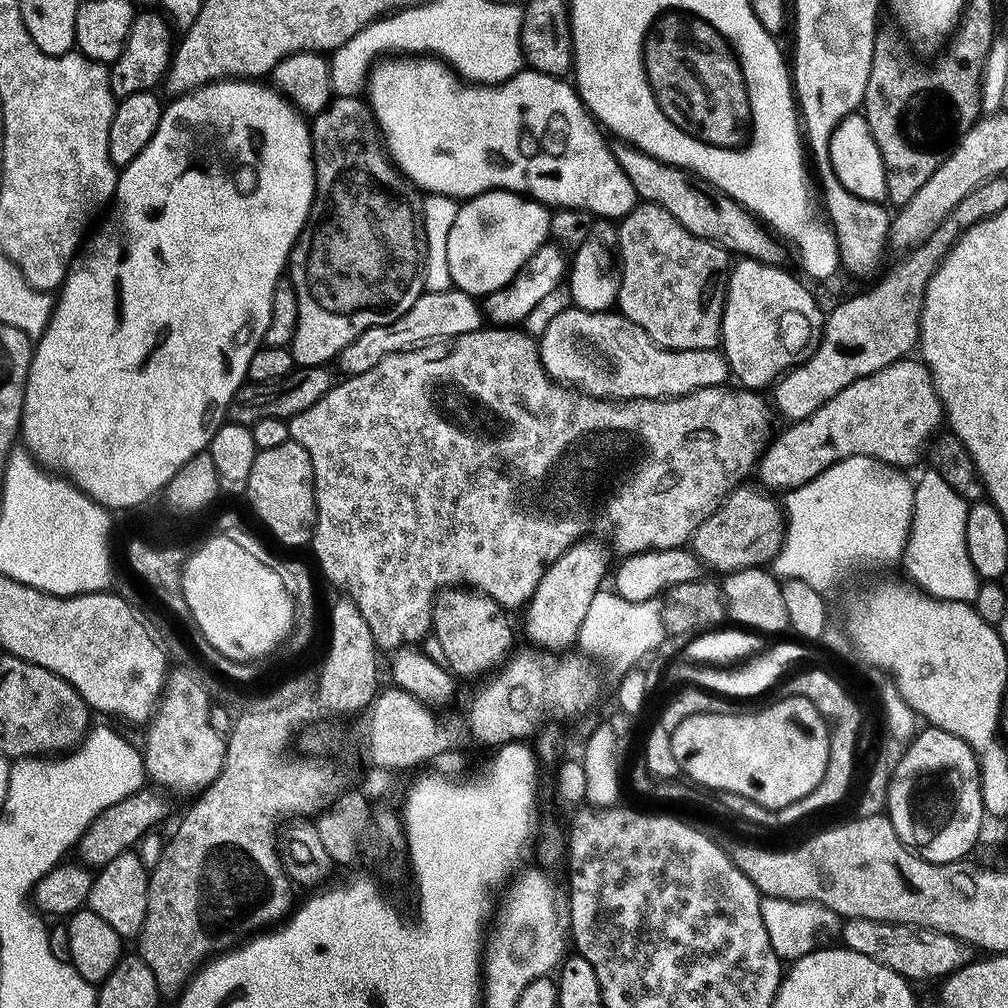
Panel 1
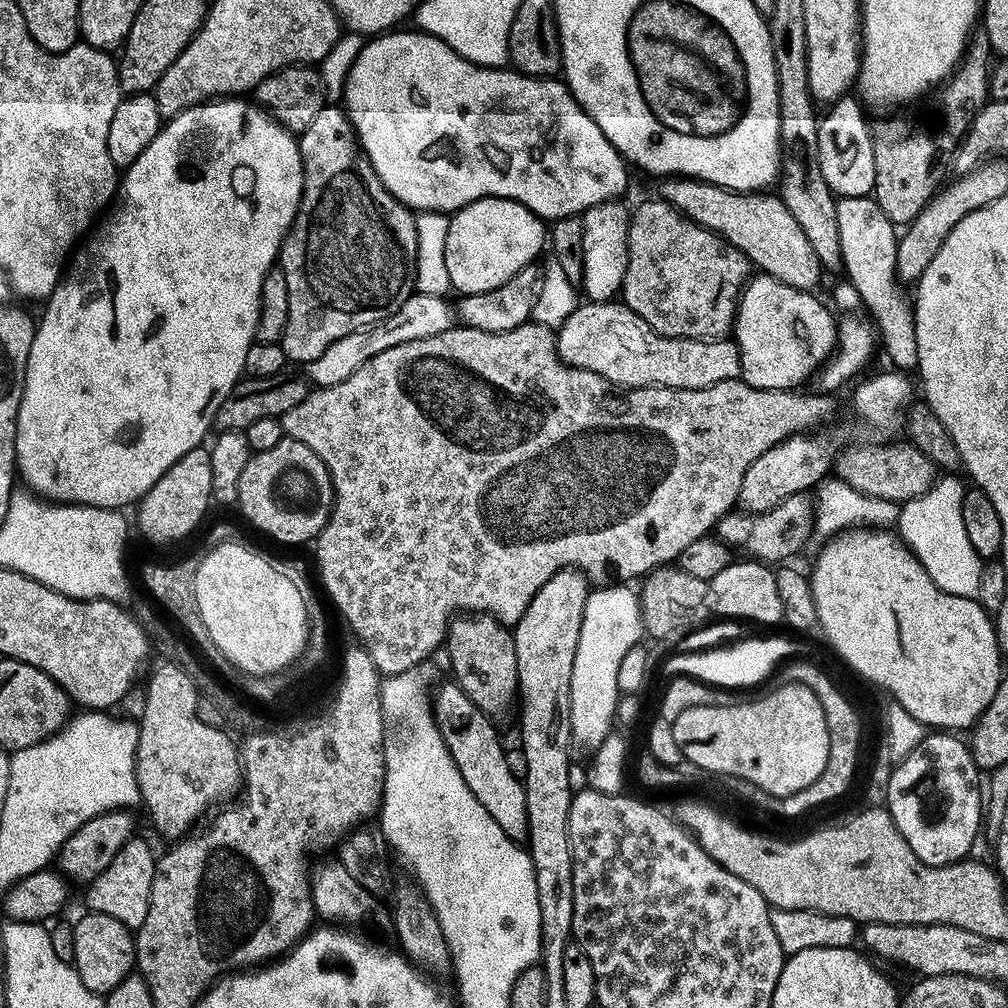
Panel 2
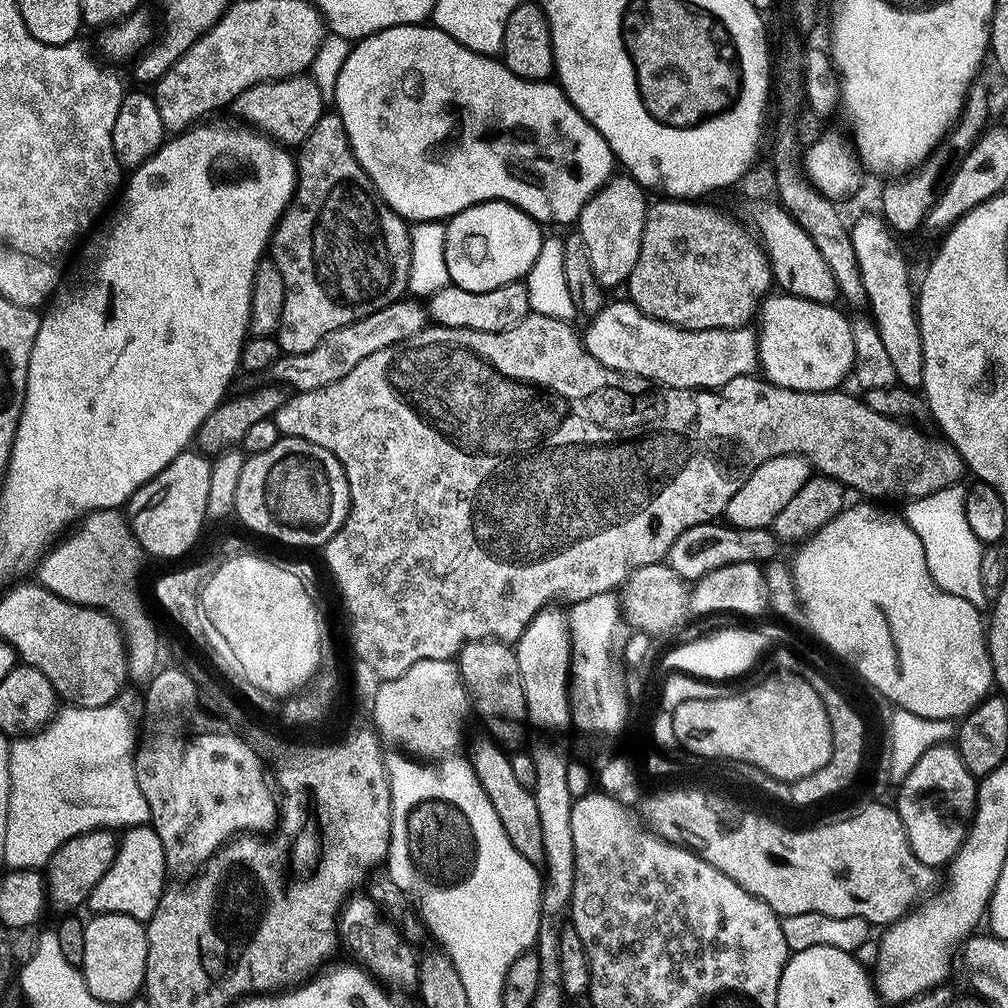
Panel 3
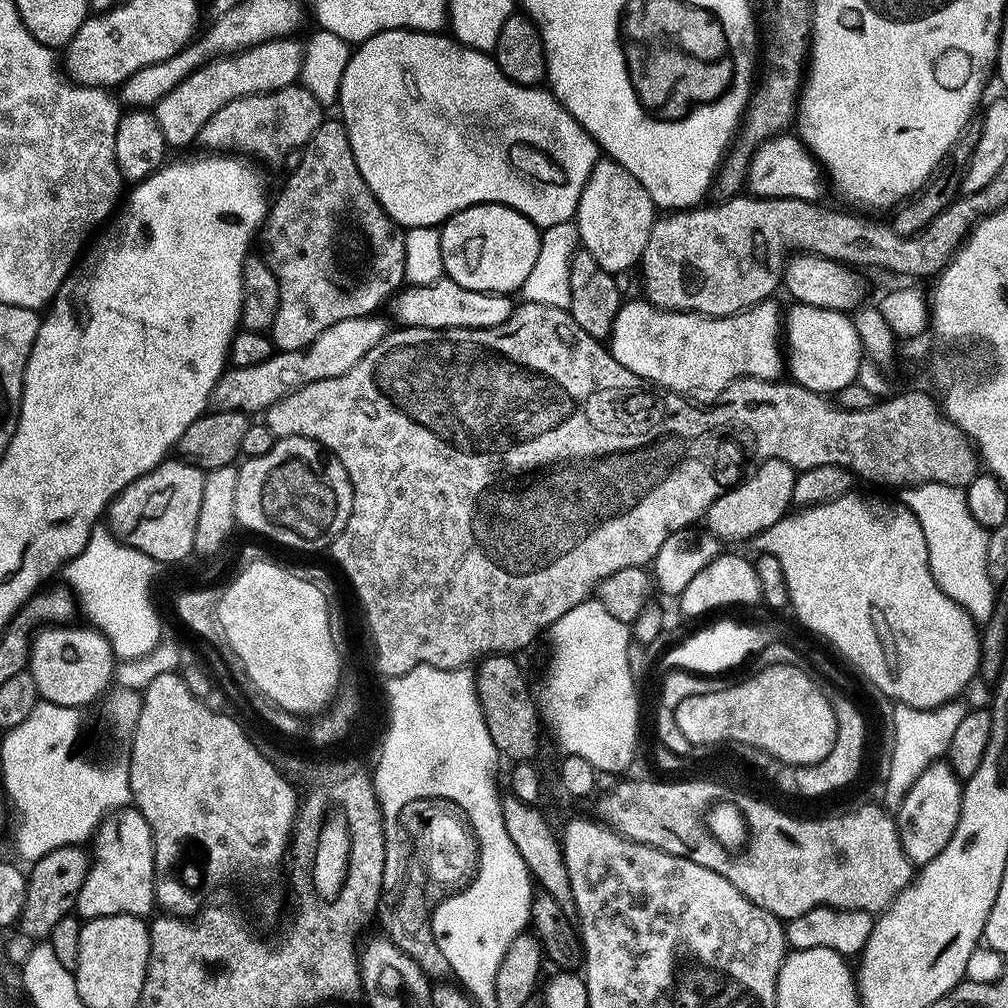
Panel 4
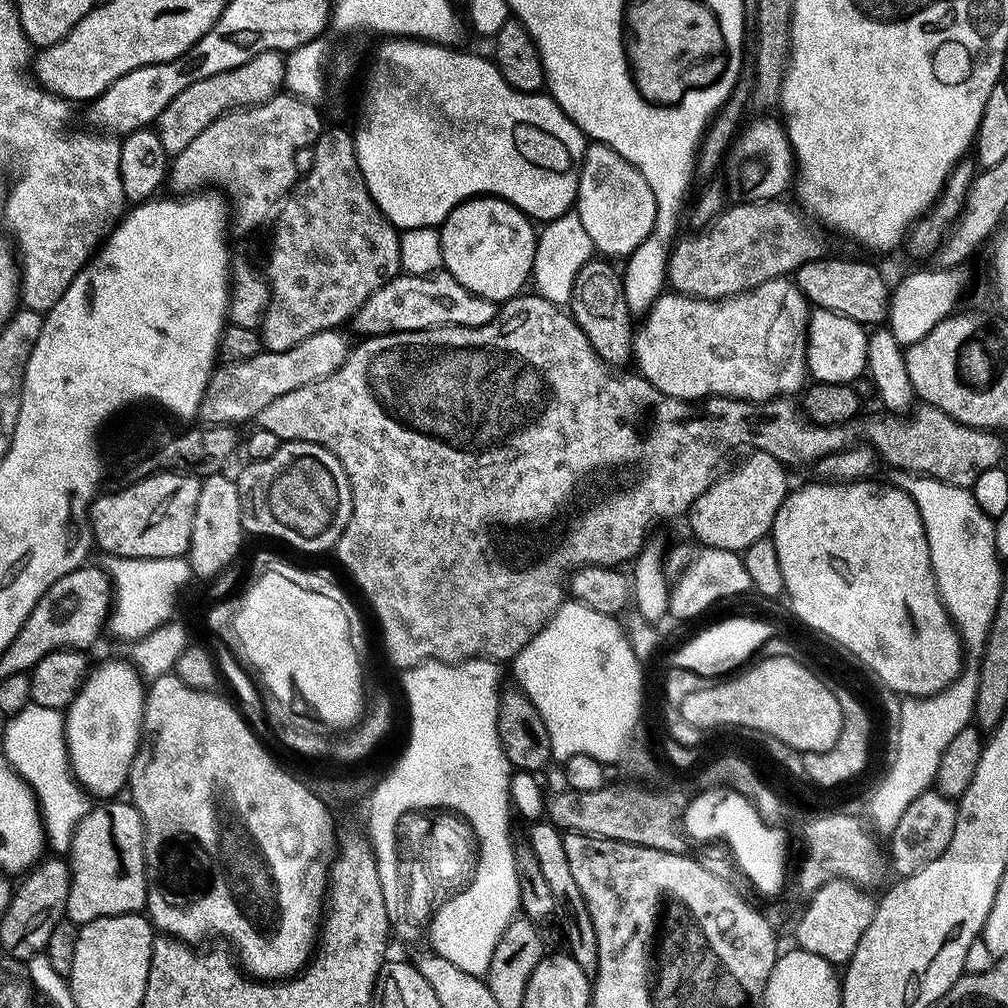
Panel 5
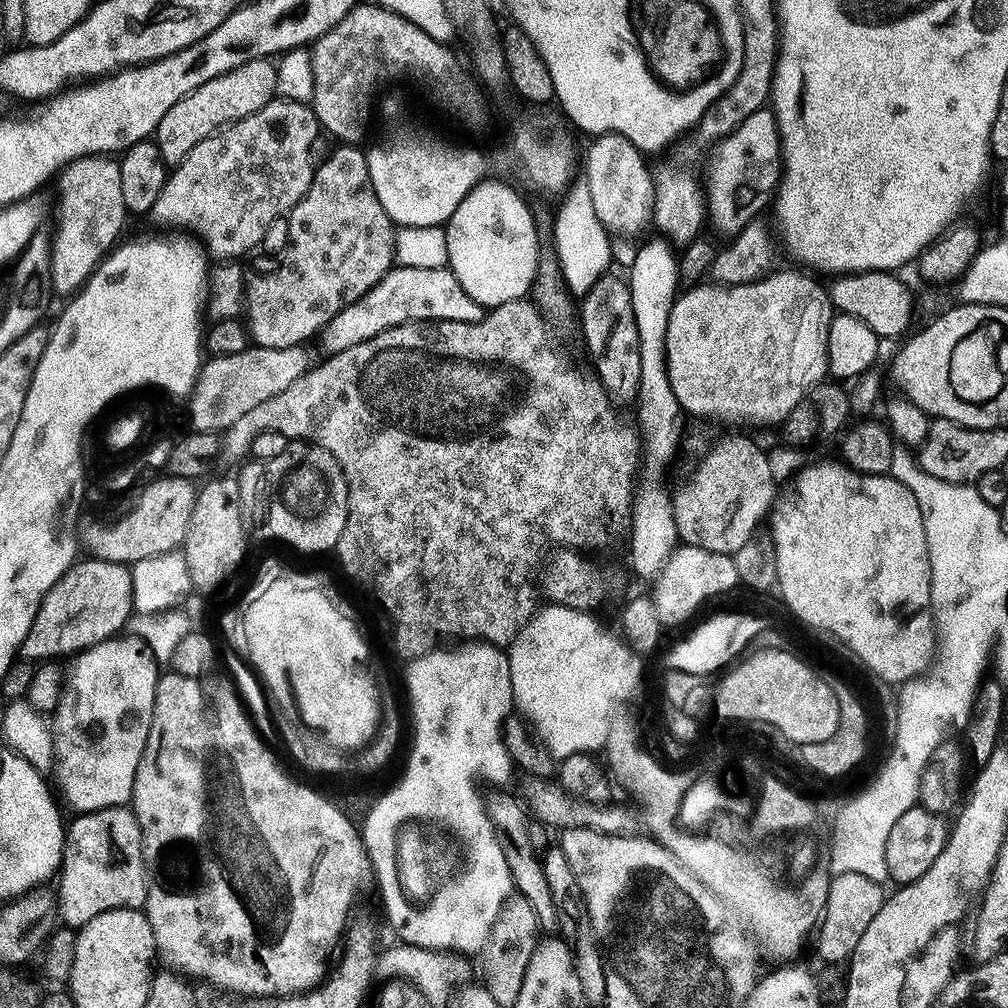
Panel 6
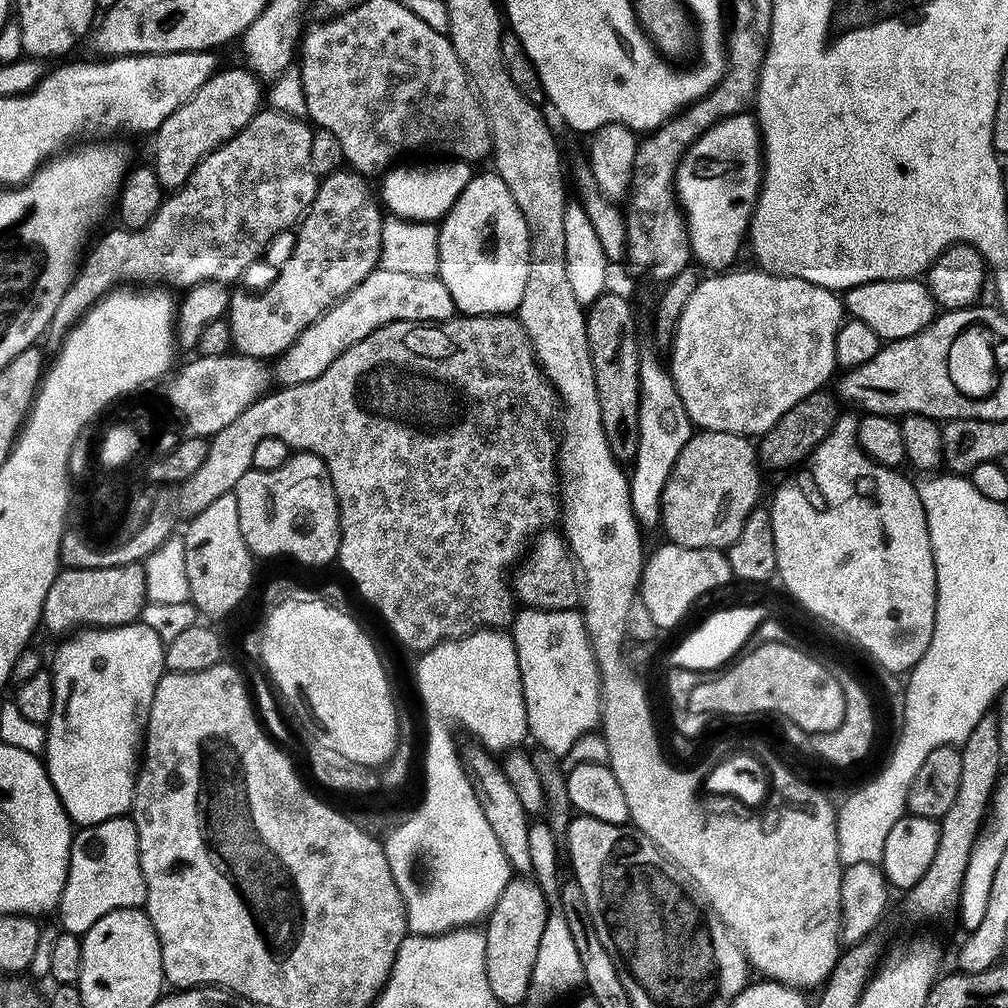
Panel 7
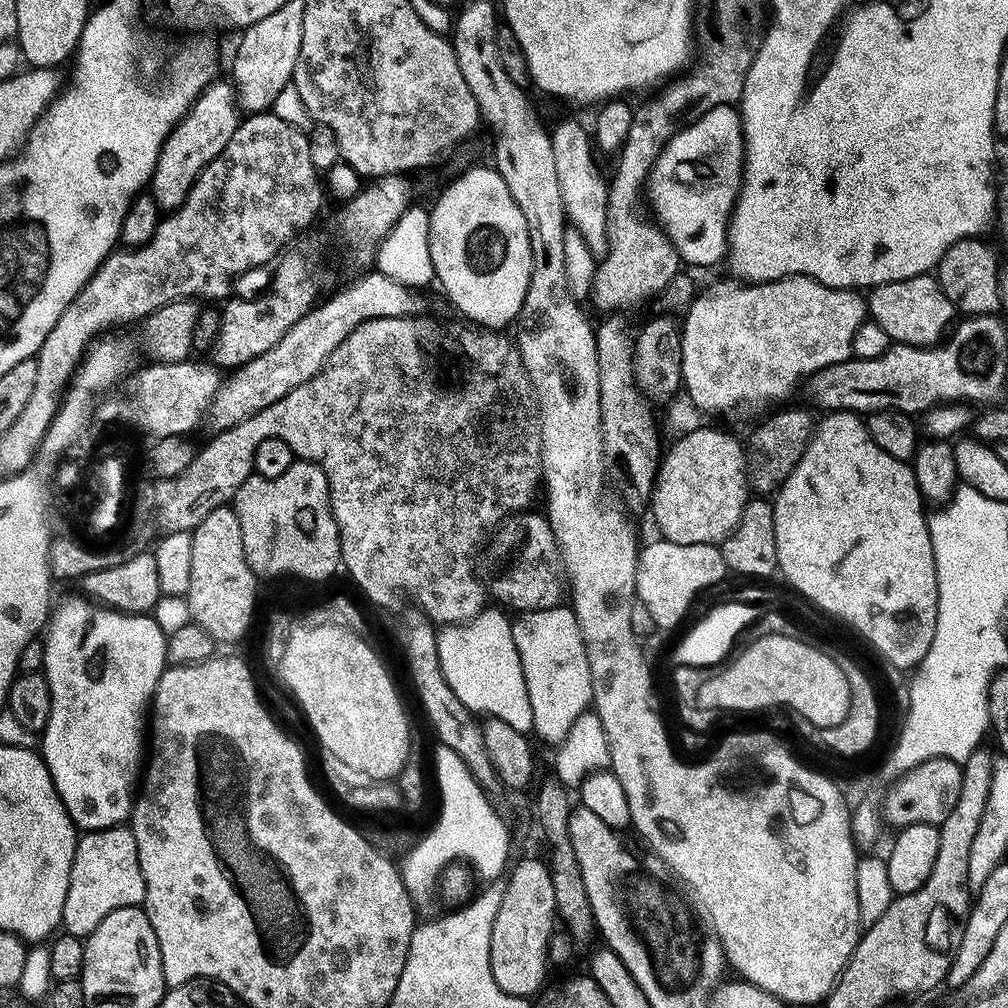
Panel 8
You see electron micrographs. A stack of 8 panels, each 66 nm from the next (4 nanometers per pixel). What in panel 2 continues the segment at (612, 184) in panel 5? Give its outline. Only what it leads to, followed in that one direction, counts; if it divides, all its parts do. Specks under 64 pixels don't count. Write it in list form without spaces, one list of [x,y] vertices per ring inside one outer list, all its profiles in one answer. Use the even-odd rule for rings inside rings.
[[[608,201],[599,204],[596,207],[588,208],[582,214],[584,221],[584,232],[582,238],[583,246],[583,282],[582,290],[586,292],[585,296],[593,303],[607,303],[611,301],[621,291],[626,272],[626,262],[628,261],[628,226],[631,216],[628,206],[624,206],[621,201]]]

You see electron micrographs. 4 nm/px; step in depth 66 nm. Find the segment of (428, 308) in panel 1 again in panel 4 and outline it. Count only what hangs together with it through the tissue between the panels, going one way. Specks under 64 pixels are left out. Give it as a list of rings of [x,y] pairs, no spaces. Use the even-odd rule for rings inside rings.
[[[380,314],[346,318],[346,322],[334,322],[330,330],[318,334],[314,342],[296,352],[277,351],[266,362],[258,362],[258,366],[229,367],[214,386],[211,407],[218,412],[260,414],[278,402],[278,398],[286,398],[286,394],[302,390],[302,386],[310,386],[310,382],[338,378],[338,374],[346,374],[350,366],[366,358],[366,354],[370,354],[370,350],[374,350],[374,346],[378,346],[378,342],[382,342],[382,338],[388,335],[390,324],[385,320]]]

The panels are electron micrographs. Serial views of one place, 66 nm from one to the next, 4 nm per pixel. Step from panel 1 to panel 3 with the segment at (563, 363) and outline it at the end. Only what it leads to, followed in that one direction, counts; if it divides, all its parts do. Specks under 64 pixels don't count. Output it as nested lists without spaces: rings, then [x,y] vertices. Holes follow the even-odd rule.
[[[621,298],[605,303],[601,312],[596,313],[587,321],[588,329],[583,329],[582,339],[584,349],[602,366],[610,366],[610,370],[619,370],[634,376],[641,376],[643,380],[651,380],[661,386],[670,388],[721,388],[730,378],[747,376],[755,373],[758,368],[756,355],[757,333],[751,332],[751,327],[715,328],[714,330],[686,330],[661,320],[647,316],[638,310],[635,304]]]

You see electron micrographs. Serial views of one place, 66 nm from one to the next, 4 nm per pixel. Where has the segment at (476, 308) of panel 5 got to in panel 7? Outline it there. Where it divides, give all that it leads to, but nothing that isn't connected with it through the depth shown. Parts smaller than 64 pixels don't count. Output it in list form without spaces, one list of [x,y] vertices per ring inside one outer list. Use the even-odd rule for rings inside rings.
[[[378,266],[363,282],[354,286],[354,290],[350,290],[346,298],[342,298],[334,307],[326,310],[322,318],[318,318],[310,326],[306,326],[302,334],[298,334],[296,341],[275,361],[275,383],[287,386],[318,378],[318,374],[322,374],[322,370],[326,370],[326,366],[330,366],[334,358],[390,322],[439,322],[451,320],[457,312],[454,298],[450,298],[450,290],[446,290],[439,275],[418,277]]]

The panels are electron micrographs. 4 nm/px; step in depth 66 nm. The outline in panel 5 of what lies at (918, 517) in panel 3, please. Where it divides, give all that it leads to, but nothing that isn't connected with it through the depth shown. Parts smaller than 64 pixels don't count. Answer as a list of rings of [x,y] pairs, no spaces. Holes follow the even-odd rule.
[[[904,474],[899,478],[899,487],[914,498],[922,514],[940,600],[956,625],[967,655],[969,652],[972,658],[979,657],[984,651],[988,628],[992,625],[1004,575],[994,546],[993,519],[979,508],[973,493],[967,488],[950,486],[941,480],[915,474]]]

